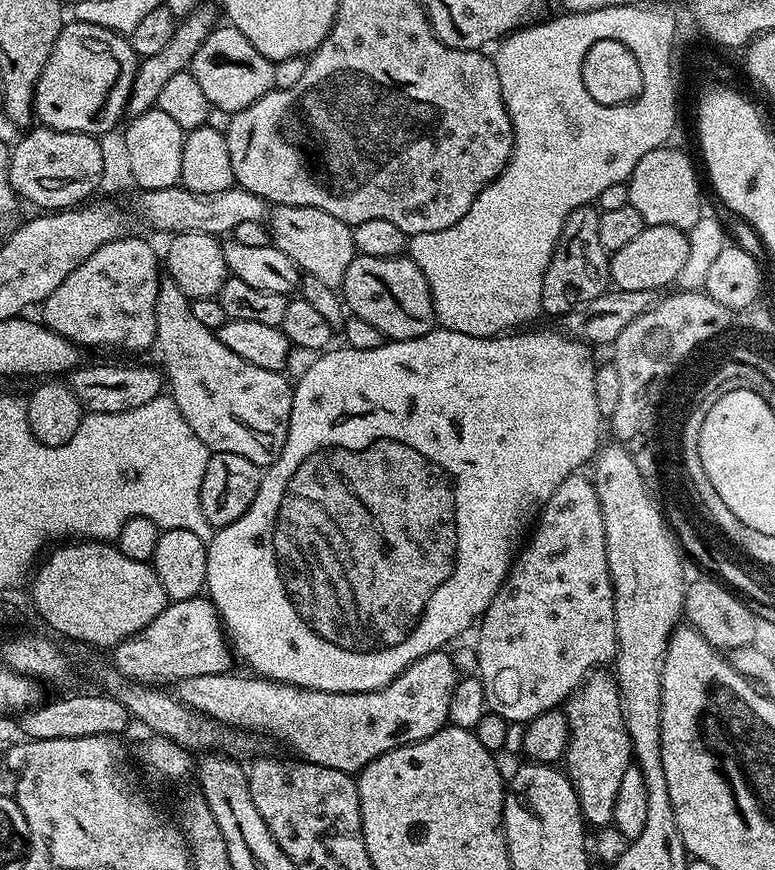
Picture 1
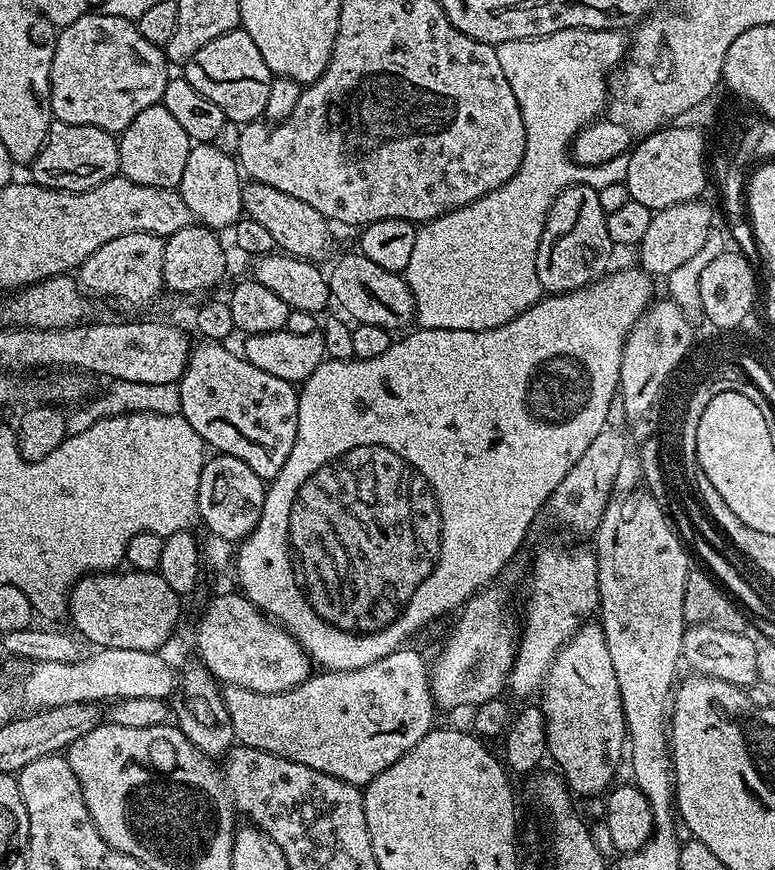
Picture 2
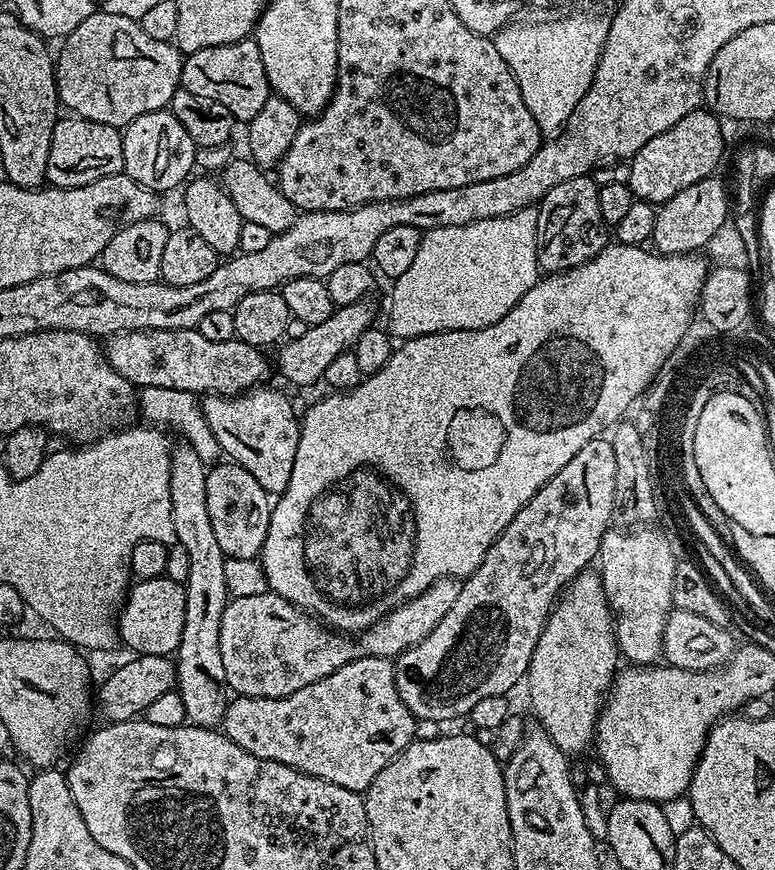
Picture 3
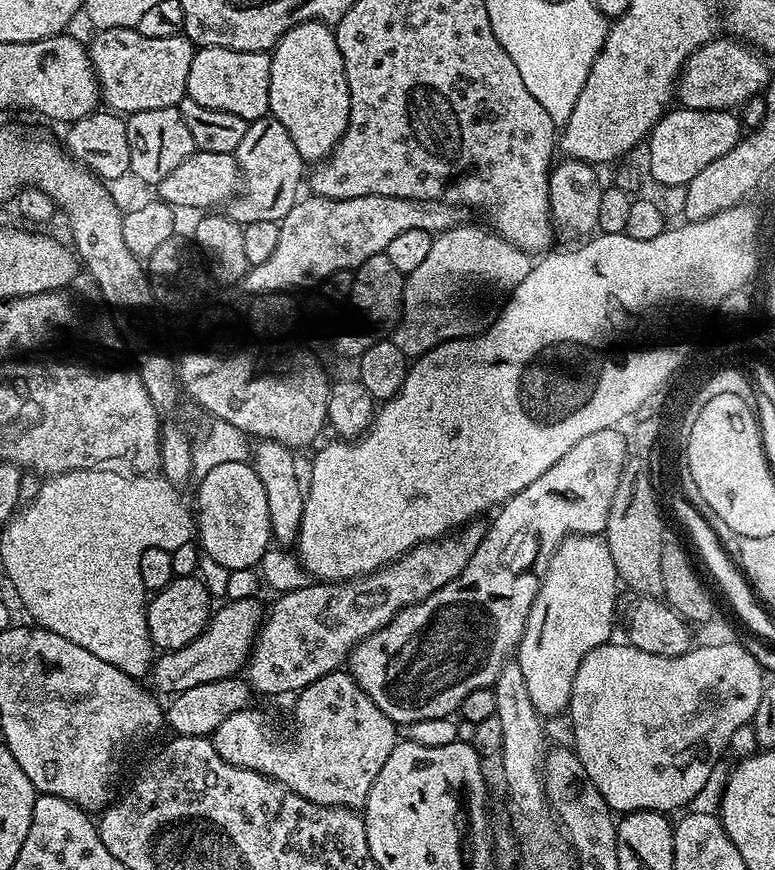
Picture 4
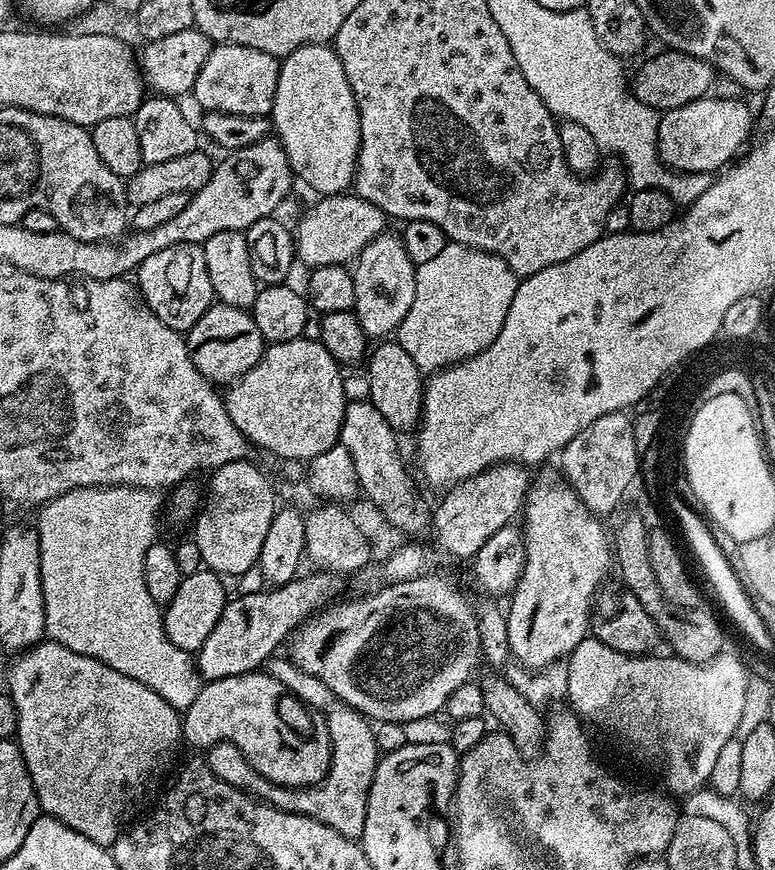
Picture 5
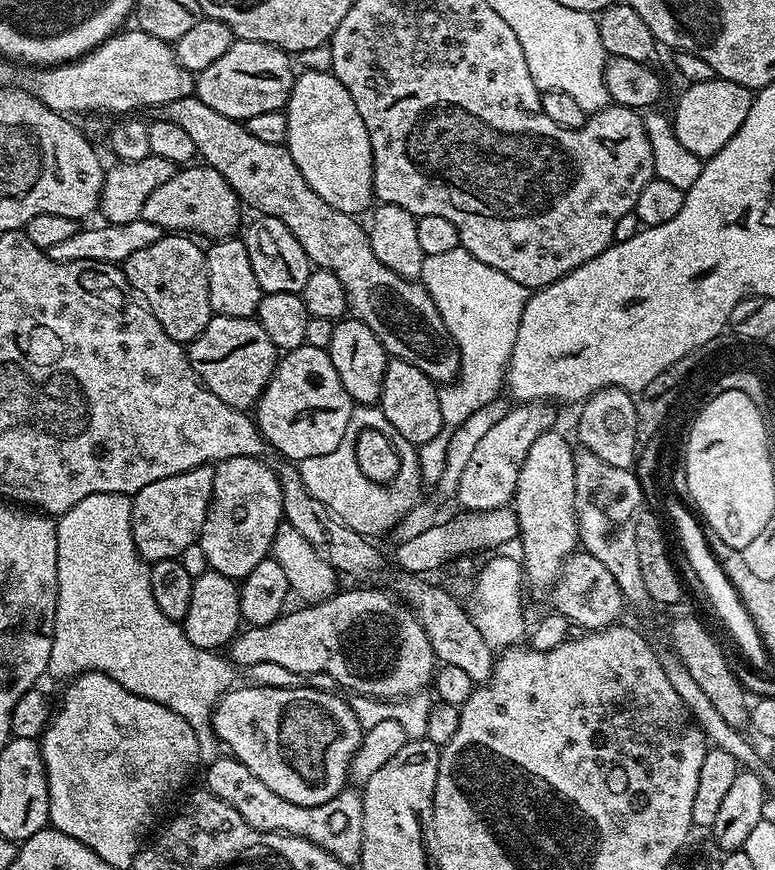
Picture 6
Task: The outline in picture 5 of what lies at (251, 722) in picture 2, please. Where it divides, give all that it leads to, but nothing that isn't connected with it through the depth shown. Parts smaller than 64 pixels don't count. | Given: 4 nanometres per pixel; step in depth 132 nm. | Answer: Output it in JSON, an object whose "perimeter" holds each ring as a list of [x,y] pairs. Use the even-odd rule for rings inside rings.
{"perimeter":[[[333,706],[327,709],[326,719],[332,743],[332,761],[328,773],[317,784],[312,784],[308,788],[287,788],[284,784],[275,784],[273,780],[267,780],[261,772],[254,770],[254,766],[250,766],[250,762],[238,750],[238,746],[225,740],[207,749],[206,762],[210,770],[218,774],[218,778],[222,778],[222,782],[230,782],[230,786],[249,792],[251,796],[264,801],[265,804],[314,818],[338,830],[338,834],[343,836],[363,837],[368,809],[368,791],[382,749],[376,745],[376,736],[372,733],[373,725],[368,717],[363,716],[355,708]]]}

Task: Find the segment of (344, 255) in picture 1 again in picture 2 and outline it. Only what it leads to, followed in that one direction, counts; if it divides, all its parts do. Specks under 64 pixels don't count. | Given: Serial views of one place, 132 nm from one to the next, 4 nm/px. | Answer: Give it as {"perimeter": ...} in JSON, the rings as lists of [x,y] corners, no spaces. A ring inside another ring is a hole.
{"perimeter":[[[248,180],[242,187],[243,215],[249,220],[258,222],[274,238],[276,248],[281,253],[297,256],[299,260],[319,261],[320,255],[328,248],[332,236],[328,233],[329,221],[324,219],[314,206],[301,202],[299,198],[290,198],[290,194],[282,194],[282,190],[274,190],[274,186],[260,184],[256,180]]]}

